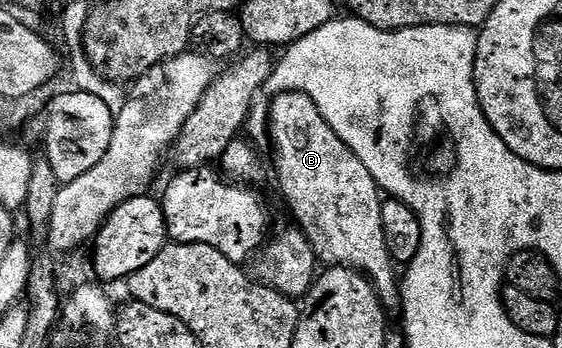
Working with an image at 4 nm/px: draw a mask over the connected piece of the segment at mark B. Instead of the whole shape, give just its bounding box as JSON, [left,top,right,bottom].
[268,93,402,306]

